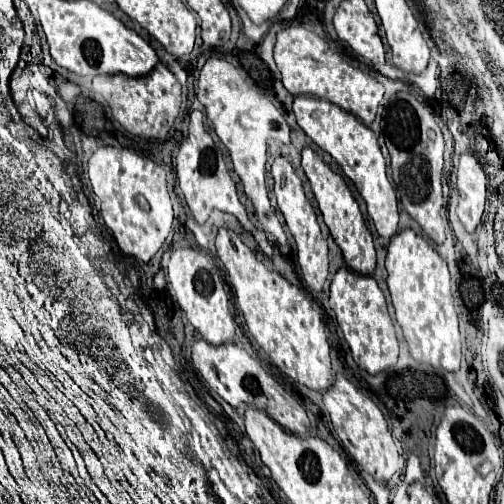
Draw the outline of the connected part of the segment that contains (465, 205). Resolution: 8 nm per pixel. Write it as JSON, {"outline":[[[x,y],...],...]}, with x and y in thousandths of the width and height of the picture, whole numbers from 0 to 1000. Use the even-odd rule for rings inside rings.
{"outline":[[[917,306],[909,321],[909,413],[905,425],[929,460],[940,460],[956,437],[964,405],[964,345],[937,306]]]}

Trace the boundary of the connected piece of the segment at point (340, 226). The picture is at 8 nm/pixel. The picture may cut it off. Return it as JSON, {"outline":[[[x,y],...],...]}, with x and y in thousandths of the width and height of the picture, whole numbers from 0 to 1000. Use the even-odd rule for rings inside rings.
{"outline":[[[615,294],[599,298],[599,333],[603,333],[603,341],[607,341],[607,349],[619,365],[619,381],[627,389],[631,413],[643,429],[643,440],[655,452],[655,464],[659,464],[663,480],[675,488],[687,524],[710,544],[738,544],[742,532],[746,532],[746,496],[742,496],[738,464],[730,460],[730,452],[722,444],[722,433],[718,433],[718,421],[710,413],[710,401],[702,397],[702,389],[698,389],[694,373],[687,369],[683,353],[675,345],[659,341],[643,325],[643,317]]]}

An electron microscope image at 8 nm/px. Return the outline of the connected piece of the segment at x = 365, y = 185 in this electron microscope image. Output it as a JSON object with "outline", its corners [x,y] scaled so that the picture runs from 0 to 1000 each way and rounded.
{"outline":[[[587,190],[579,214],[591,250],[607,262],[607,270],[623,286],[631,286],[643,302],[651,302],[679,329],[683,345],[706,365],[750,464],[758,472],[778,472],[792,454],[786,373],[768,347],[768,321],[738,258],[726,246],[718,246],[718,238],[710,238],[702,226],[690,226],[687,218],[671,214],[651,198],[635,198],[619,190]]]}

